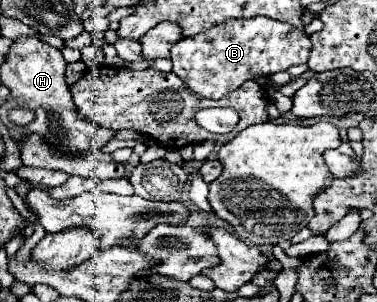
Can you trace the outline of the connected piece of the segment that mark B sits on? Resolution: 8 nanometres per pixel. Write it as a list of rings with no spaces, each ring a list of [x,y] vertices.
[[[271,17],[229,19],[215,27],[181,39],[171,49],[173,73],[181,77],[191,91],[207,99],[221,99],[257,75],[275,75],[293,65],[307,63],[311,39],[301,27],[279,23]]]

